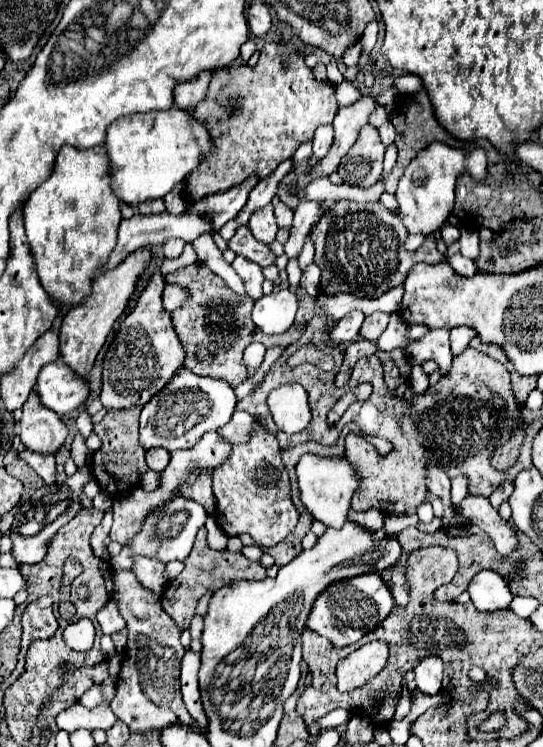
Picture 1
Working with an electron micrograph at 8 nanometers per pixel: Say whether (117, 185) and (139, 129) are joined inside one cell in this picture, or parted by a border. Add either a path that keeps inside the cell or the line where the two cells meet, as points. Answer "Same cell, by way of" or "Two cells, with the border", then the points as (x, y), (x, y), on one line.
Same cell, by way of (123, 176), (138, 143)

